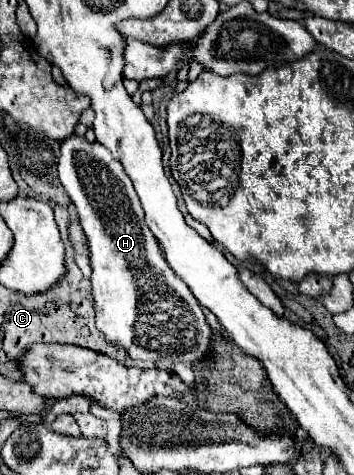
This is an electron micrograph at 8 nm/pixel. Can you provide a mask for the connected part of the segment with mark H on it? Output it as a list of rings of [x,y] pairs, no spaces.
[[[73,135],[61,143],[59,179],[71,197],[83,231],[89,239],[93,269],[91,287],[97,305],[97,327],[103,331],[105,339],[125,347],[135,361],[143,361],[147,365],[171,365],[179,361],[193,363],[205,357],[209,353],[209,337],[213,331],[187,283],[183,283],[183,279],[179,279],[163,259],[159,241],[151,235],[151,229],[145,223],[143,207],[121,163],[115,161],[103,145],[89,143],[85,137]]]

